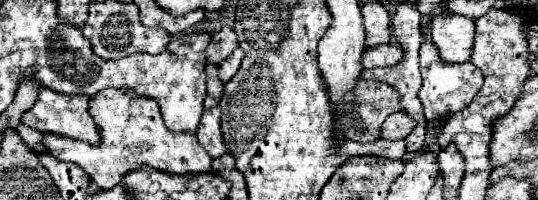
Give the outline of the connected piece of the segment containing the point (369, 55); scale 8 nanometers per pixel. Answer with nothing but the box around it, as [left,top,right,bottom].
[362,45,402,69]

